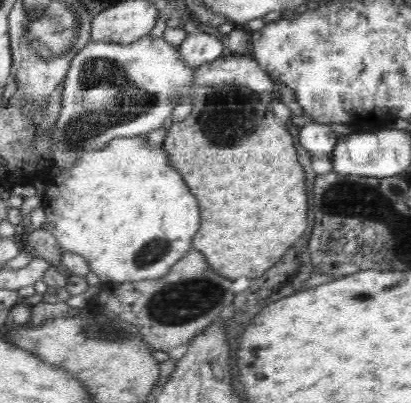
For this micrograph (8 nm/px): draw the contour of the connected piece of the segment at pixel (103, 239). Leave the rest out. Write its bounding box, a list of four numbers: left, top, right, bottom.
[43,137,199,283]

